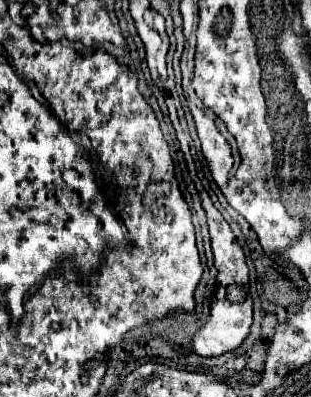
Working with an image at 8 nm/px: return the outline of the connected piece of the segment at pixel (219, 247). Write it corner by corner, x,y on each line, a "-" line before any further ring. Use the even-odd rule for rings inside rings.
188,163
190,177
196,183
196,189
202,197
202,207
206,209
210,237
212,237
212,251
214,251
214,265
218,269
218,283
220,287
238,285
248,291
248,265
244,259
244,251
236,241
230,225
224,221
224,217
216,211
208,191
204,189
202,181
196,175
196,165

